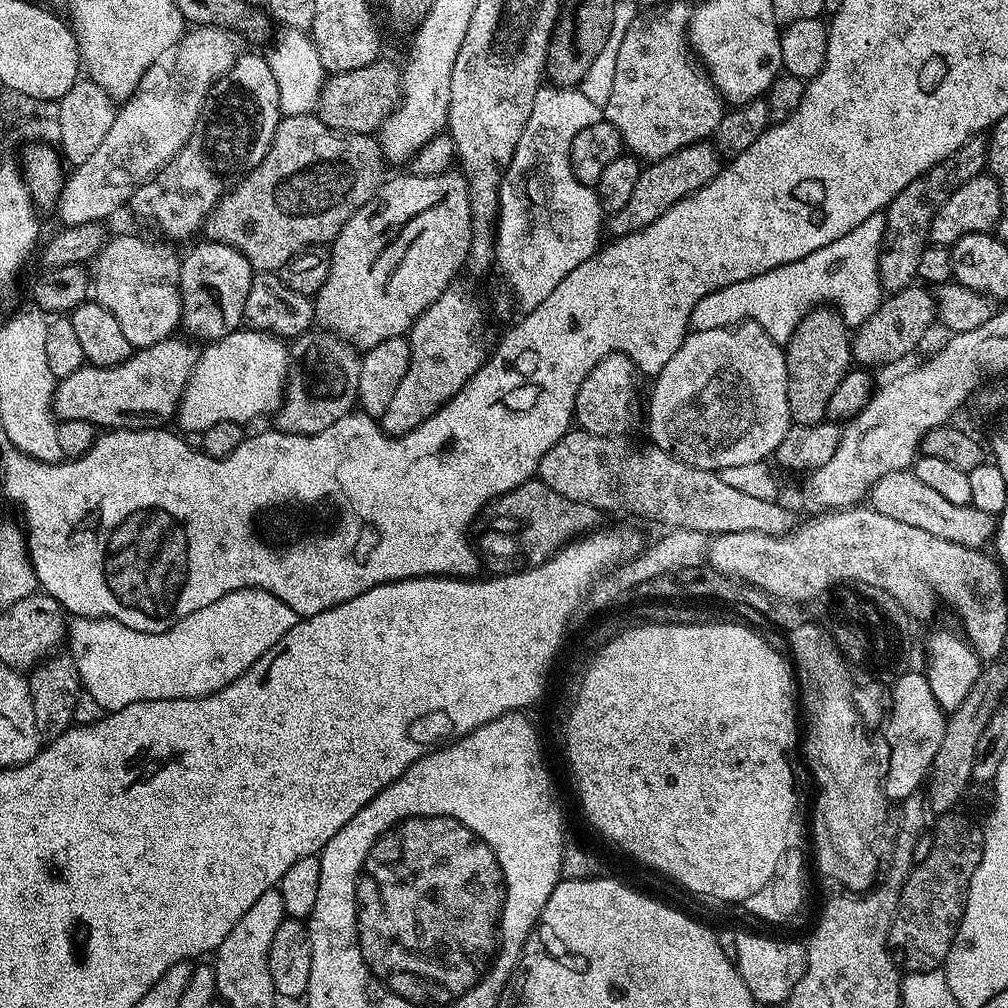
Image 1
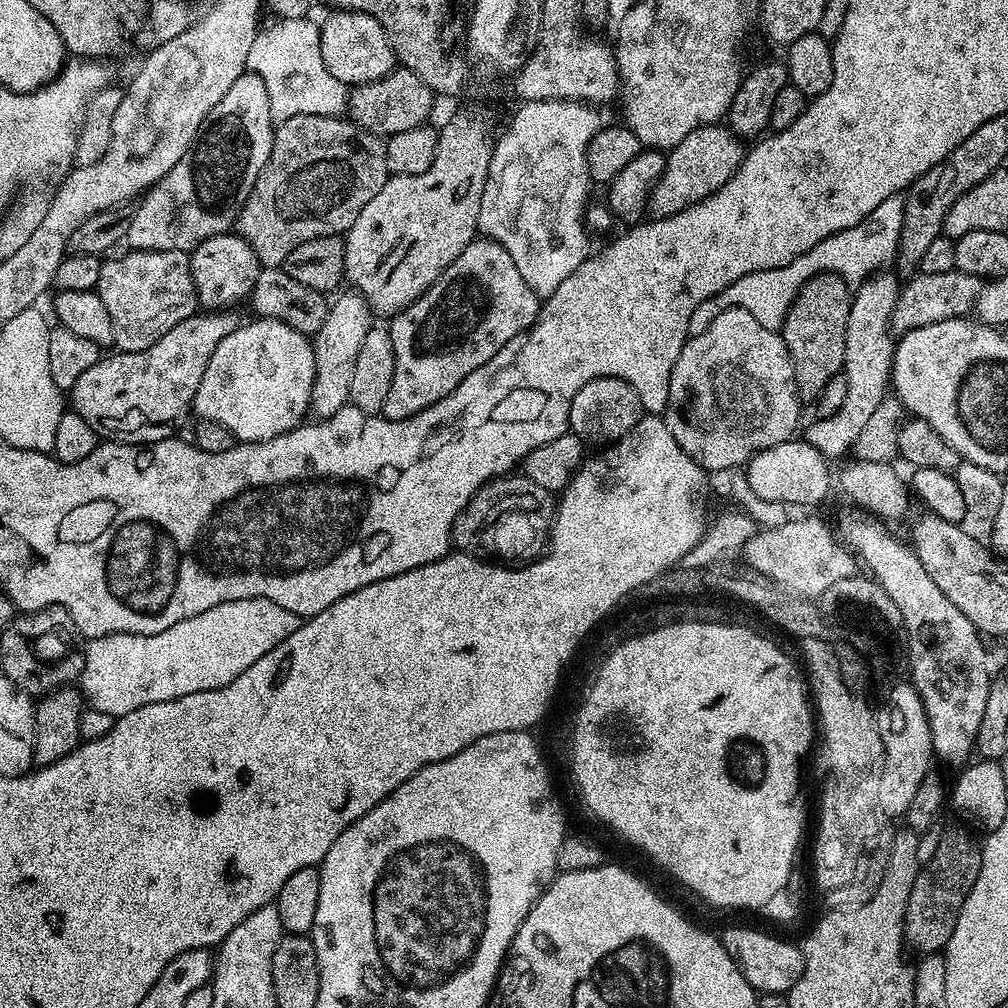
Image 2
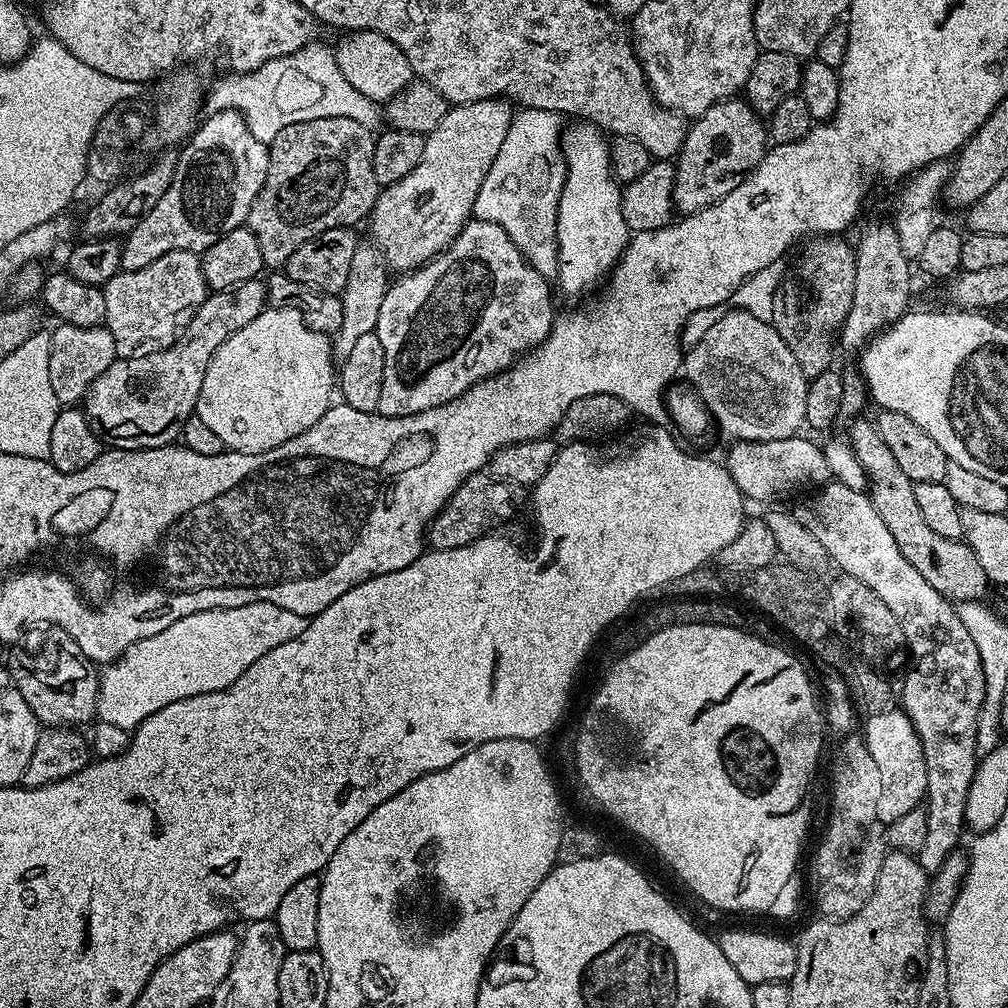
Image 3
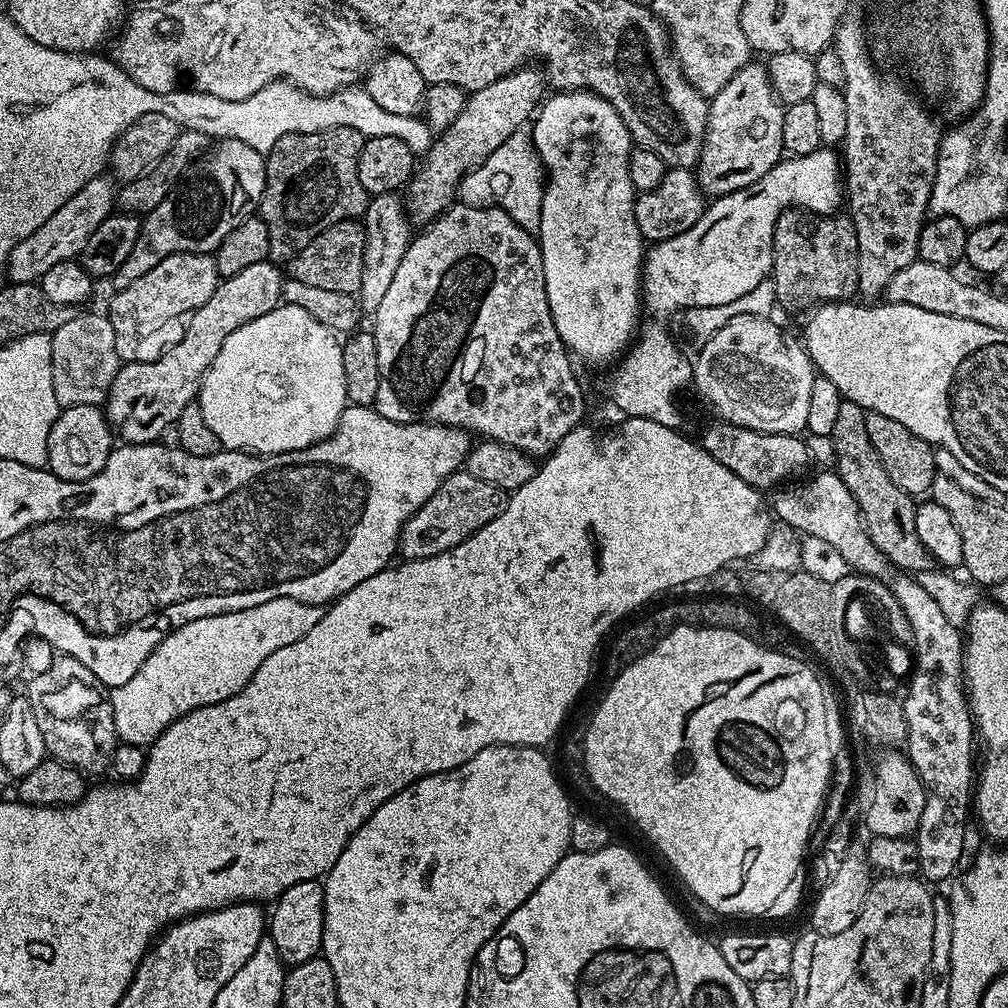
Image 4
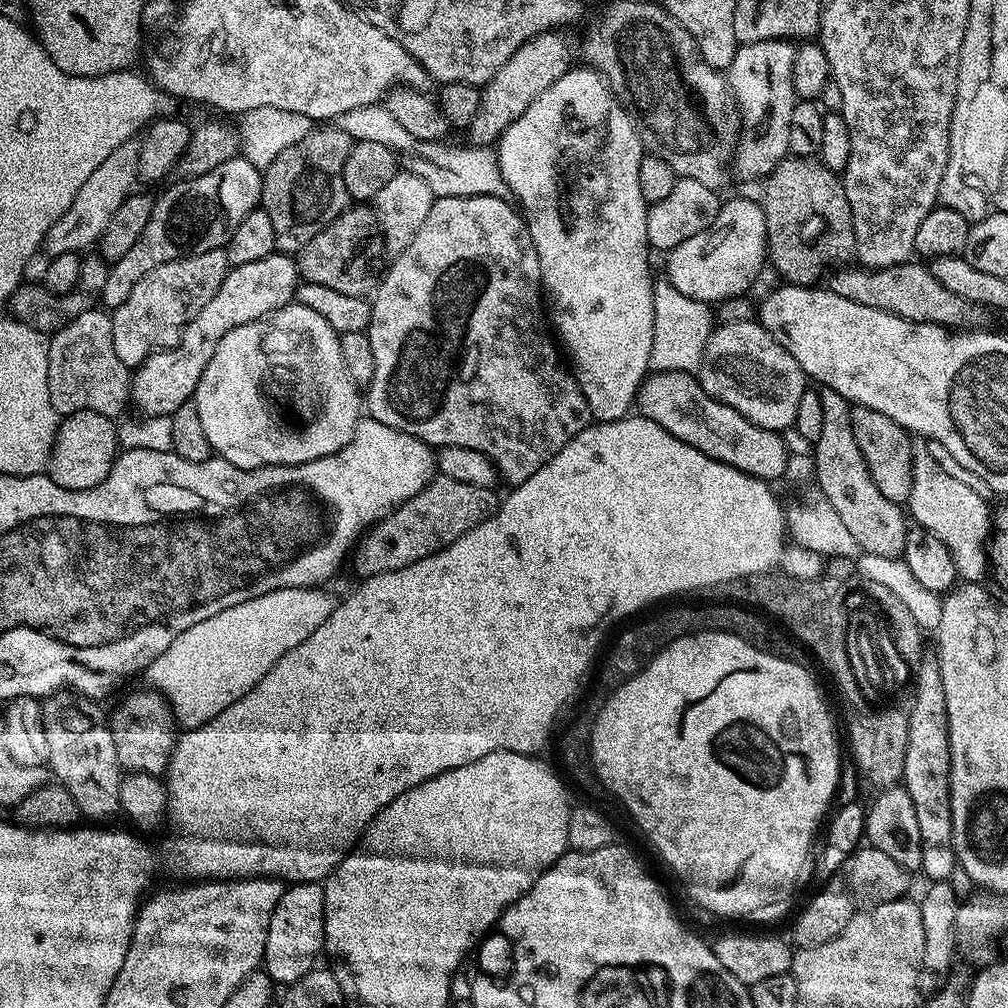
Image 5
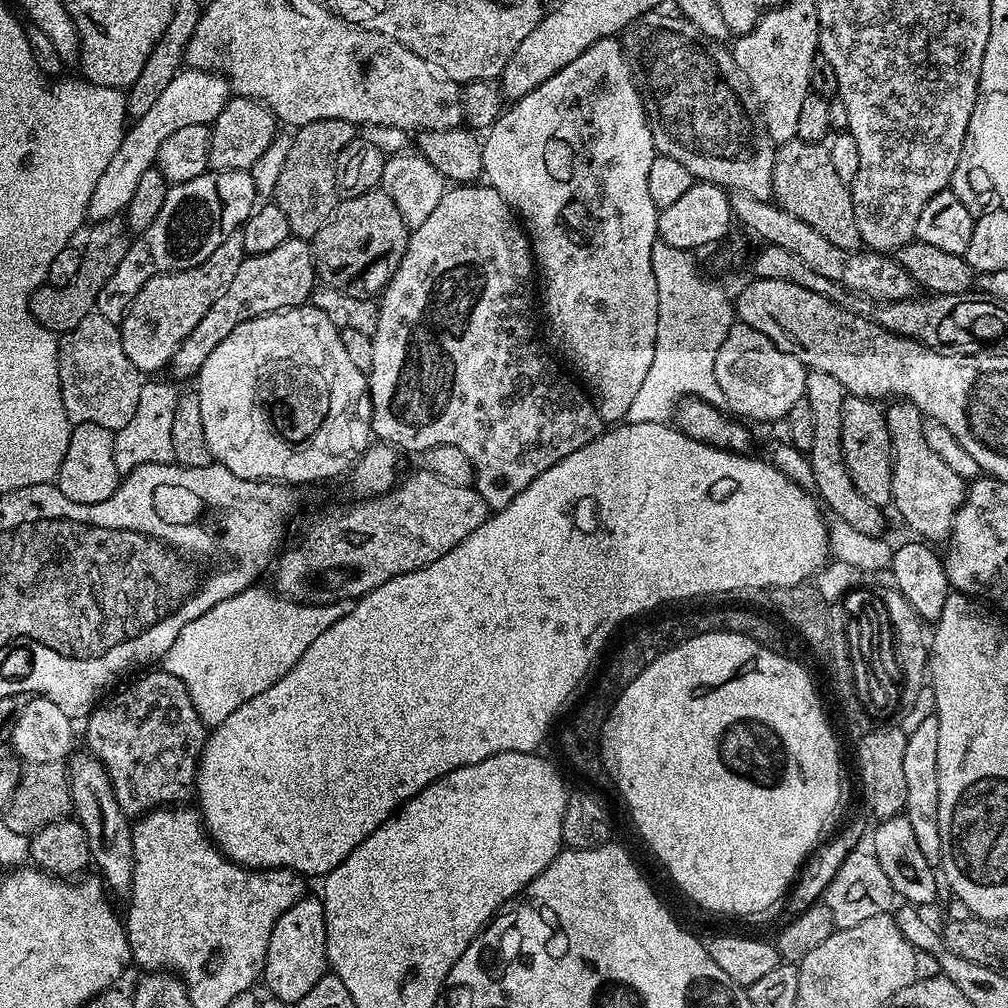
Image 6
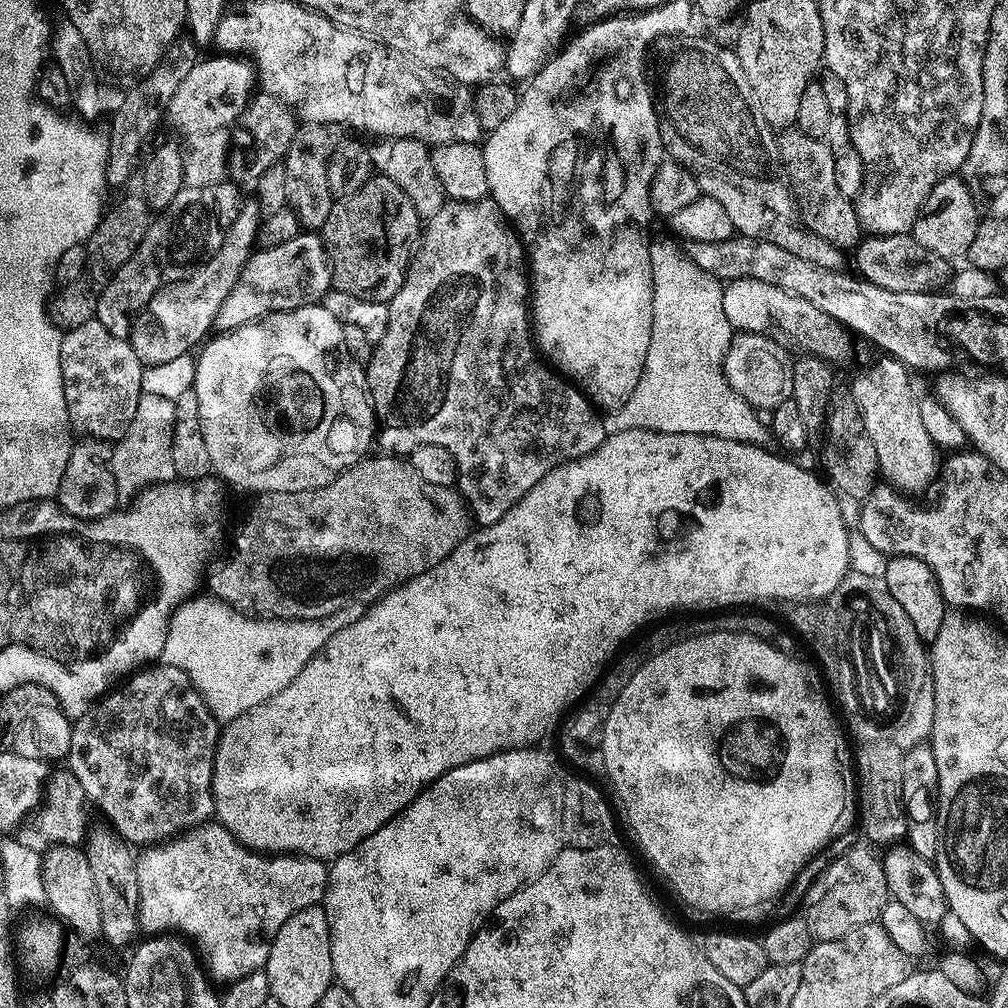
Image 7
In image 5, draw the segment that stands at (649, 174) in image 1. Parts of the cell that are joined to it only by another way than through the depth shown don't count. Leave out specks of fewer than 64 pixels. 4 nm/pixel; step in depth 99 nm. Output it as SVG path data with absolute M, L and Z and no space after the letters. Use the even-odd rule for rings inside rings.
M763 40L739 45L726 79L743 120L742 135L736 146L734 172L748 180L767 178L789 155L790 118L798 102L794 90L794 60L797 45L792 40Z

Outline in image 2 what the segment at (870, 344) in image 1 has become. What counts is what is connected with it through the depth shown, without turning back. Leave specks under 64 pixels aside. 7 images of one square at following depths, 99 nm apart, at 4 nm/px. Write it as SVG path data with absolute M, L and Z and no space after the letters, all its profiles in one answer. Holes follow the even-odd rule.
M959 270L946 274L920 272L913 275L901 287L898 302L894 304L891 331L903 334L910 330L918 330L922 326L934 326L934 322L946 322L967 317L973 311L985 285L985 281L981 277Z

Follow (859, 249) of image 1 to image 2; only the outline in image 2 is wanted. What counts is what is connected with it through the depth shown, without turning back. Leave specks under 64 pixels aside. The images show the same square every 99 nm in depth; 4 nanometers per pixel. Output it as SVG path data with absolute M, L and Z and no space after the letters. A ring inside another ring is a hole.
M891 196L875 210L870 210L870 214L866 214L866 218L858 222L858 226L842 230L838 235L818 242L818 246L806 250L806 254L794 258L794 262L778 266L774 270L762 270L738 278L738 282L726 286L726 290L702 302L702 306L698 306L694 314L690 314L688 336L702 334L702 330L706 330L706 326L710 326L710 322L714 322L714 318L718 318L718 314L722 314L722 310L727 308L750 310L750 314L754 314L754 318L758 318L758 322L762 322L766 330L780 332L794 298L800 293L800 287L812 276L817 276L820 272L833 272L835 276L840 276L846 281L863 282L869 276L881 271L887 265L884 263L887 260L889 263L898 250L903 217L904 196Z

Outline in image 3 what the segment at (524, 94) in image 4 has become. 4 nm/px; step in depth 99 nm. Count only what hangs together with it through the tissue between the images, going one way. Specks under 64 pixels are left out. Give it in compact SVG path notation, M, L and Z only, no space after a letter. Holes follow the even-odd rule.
M503 98L449 107L442 122L438 122L438 126L434 126L434 130L424 136L422 162L418 162L418 166L414 166L414 170L410 170L406 178L381 187L380 196L372 208L367 224L369 223L368 228L372 231L371 243L380 251L385 264L393 273L410 272L414 268L421 268L427 260L433 260L439 252L446 251L452 245L454 238L458 238L468 221L473 219L474 198L490 166L494 166L494 158L498 158L502 142L506 142L513 115L513 105Z

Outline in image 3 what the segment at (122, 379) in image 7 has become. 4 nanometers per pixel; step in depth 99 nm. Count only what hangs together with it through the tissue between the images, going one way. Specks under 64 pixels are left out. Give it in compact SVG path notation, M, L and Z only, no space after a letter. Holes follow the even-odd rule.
M60 324L56 329L52 328L50 333L50 387L54 390L54 398L58 398L62 406L79 405L90 390L94 378L98 378L98 374L106 374L106 370L118 358L114 346L114 334L110 334L107 326L87 328L73 324Z

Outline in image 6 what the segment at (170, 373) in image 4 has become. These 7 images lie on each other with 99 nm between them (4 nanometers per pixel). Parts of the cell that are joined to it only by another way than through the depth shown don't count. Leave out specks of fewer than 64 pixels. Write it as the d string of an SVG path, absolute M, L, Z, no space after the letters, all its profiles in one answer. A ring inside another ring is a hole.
M289 238L275 250L266 250L266 254L245 255L242 266L238 266L238 274L234 274L234 282L230 282L229 288L218 297L218 302L214 302L214 306L206 310L202 322L198 322L198 326L190 330L188 337L172 355L170 372L180 380L191 381L199 377L214 346L218 346L218 342L222 342L222 338L226 338L226 334L230 334L234 326L271 312L307 305L317 284L316 263L312 260L312 245L309 241Z

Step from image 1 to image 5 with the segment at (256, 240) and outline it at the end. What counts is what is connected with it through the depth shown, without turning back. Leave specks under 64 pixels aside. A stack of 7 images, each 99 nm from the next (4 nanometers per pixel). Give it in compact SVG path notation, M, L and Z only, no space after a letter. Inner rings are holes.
M320 126L302 142L294 142L290 150L282 150L278 158L263 169L260 181L260 204L270 214L274 225L276 251L285 254L299 254L334 218L349 207L350 197L344 181L346 158L350 154L354 141L346 130L335 126Z

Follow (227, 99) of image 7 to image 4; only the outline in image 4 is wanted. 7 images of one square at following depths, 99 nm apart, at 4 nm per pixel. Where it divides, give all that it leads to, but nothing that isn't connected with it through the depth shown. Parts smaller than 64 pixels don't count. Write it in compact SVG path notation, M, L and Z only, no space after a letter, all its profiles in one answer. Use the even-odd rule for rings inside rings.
M107 175L94 177L86 182L86 186L82 186L82 190L78 190L78 194L74 194L74 198L70 198L70 202L66 202L66 206L58 206L58 210L54 210L54 214L50 214L50 218L46 218L46 222L42 222L42 226L30 234L30 238L22 238L22 242L10 250L7 279L14 284L34 284L57 262L77 259L90 234L94 234L98 225L114 211L118 192L115 187L112 189L111 183L113 181Z

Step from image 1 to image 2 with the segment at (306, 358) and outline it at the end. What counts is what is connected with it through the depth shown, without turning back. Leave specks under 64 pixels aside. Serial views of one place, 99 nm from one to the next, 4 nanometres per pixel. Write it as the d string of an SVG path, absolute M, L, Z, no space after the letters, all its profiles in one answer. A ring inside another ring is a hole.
M355 290L347 291L341 291L335 297L337 300L331 301L326 322L322 322L322 330L318 330L316 335L311 337L316 373L310 412L316 418L332 416L349 403L350 385L354 378L354 365L358 362L358 350L362 347L366 334L374 327L374 313L368 307L368 301Z

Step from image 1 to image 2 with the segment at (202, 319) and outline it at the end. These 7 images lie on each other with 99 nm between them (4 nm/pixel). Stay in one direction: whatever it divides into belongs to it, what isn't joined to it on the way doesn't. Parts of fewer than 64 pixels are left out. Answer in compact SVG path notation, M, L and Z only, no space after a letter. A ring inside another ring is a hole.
M229 230L218 234L214 238L206 238L206 242L199 244L197 248L192 249L192 277L196 287L196 298L199 307L204 310L228 310L239 300L247 301L254 290L254 282L258 282L258 274L261 270L261 263L254 254L250 242L243 240L235 231Z

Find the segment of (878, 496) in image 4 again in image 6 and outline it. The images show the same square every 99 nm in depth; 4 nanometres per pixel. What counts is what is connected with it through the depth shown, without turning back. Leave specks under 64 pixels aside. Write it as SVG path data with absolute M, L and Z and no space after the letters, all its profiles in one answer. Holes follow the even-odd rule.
M809 371L804 387L804 401L810 406L810 414L814 414L814 446L806 455L813 468L814 492L826 508L828 503L828 508L836 515L837 521L849 524L862 534L880 536L884 532L881 505L866 502L866 498L858 494L858 490L850 482L842 458L842 402L845 395L842 382L838 382L838 378L833 378L831 374Z

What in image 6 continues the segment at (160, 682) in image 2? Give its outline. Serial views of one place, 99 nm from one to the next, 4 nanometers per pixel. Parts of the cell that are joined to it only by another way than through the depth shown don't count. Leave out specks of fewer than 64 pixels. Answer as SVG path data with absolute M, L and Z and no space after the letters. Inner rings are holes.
M253 586L240 592L234 598L226 598L226 602L218 602L202 618L194 618L194 622L186 622L182 630L174 638L174 646L166 650L162 658L163 671L174 674L186 686L190 694L190 702L194 702L194 710L209 728L217 728L242 702L250 702L254 694L262 694L262 690L270 690L278 678L282 678L306 654L310 642L318 638L338 622L338 618L346 618L352 612L353 601L339 600L333 604L299 604L289 600L275 591L266 592L260 586Z

